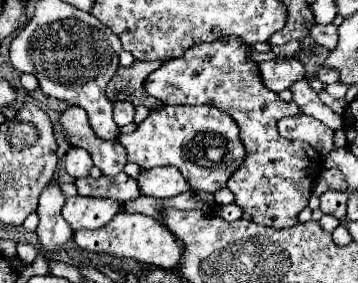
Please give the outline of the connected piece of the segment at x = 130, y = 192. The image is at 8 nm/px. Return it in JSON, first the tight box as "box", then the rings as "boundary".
{"box":[76,172,140,202],"boundary":[[[124,172],[116,176],[100,176],[98,180],[86,176],[76,180],[76,188],[80,196],[94,196],[94,198],[112,198],[118,202],[134,200],[140,196],[136,180],[126,176]]]}

